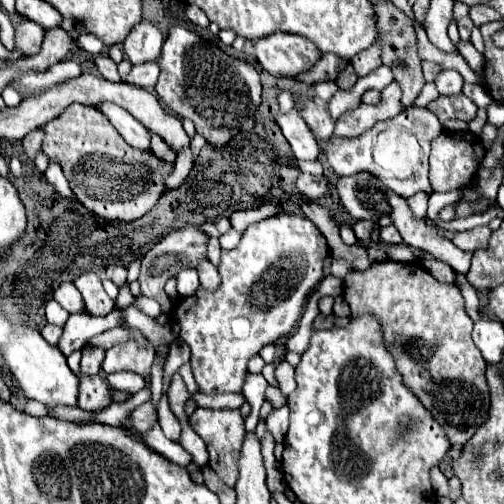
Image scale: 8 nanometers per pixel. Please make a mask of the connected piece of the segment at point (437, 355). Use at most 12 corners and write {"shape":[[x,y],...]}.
{"shape":[[418,264],[350,272],[404,384],[452,446],[488,418],[460,290]]}

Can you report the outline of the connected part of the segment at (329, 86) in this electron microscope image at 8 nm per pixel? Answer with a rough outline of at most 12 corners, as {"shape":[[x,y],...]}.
{"shape":[[334,82],[316,84],[316,98],[328,102],[338,86]]}

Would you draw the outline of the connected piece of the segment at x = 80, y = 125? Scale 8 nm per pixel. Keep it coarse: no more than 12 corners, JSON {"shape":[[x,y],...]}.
{"shape":[[92,106],[42,130],[78,202],[132,222],[174,170]]}

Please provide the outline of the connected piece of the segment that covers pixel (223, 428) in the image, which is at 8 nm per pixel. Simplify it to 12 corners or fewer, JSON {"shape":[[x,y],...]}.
{"shape":[[198,408],[190,426],[212,470],[234,488],[246,436],[240,410]]}

